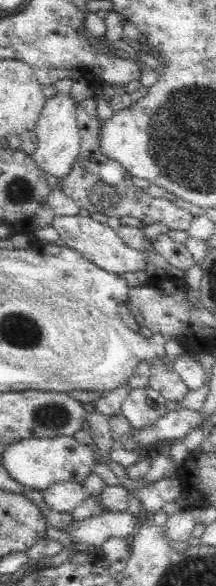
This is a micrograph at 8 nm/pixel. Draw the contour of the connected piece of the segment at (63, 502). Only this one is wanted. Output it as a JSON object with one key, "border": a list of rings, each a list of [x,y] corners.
{"border":[[[60,481],[50,484],[48,488],[39,490],[46,507],[56,513],[72,512],[82,503],[82,486],[80,482]]]}

